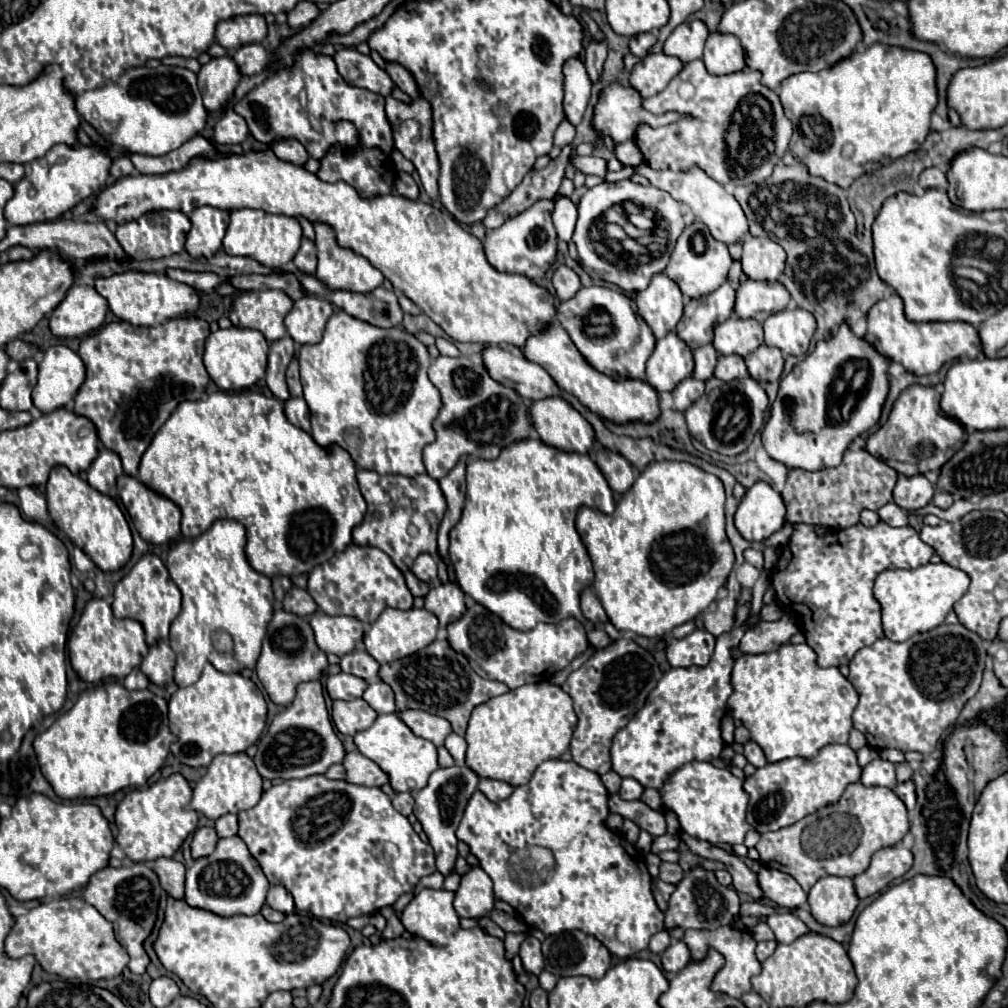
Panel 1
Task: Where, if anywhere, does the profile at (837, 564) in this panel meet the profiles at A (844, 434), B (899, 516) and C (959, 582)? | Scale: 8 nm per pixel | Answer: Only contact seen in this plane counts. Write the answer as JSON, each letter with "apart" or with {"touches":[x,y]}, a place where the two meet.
{"A":"apart","B":{"touches":[895,526]},"C":{"touches":[878,600]}}

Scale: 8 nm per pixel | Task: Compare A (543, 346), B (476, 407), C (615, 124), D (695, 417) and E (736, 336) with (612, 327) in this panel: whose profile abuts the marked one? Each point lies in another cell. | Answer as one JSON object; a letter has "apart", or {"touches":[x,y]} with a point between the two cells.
{"A":{"touches":[589,362]},"B":"apart","C":"apart","D":"apart","E":"apart"}

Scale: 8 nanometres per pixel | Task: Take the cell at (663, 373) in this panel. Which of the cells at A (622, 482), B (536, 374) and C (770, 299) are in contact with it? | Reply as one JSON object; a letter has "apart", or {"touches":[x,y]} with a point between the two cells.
{"A":"apart","B":"apart","C":"apart"}

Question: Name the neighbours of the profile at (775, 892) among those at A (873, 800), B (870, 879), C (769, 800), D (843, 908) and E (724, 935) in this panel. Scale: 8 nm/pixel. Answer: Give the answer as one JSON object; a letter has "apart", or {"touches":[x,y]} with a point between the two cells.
{"A":{"touches":[786,873]},"B":"apart","C":"apart","D":{"touches":[806,899]},"E":"apart"}

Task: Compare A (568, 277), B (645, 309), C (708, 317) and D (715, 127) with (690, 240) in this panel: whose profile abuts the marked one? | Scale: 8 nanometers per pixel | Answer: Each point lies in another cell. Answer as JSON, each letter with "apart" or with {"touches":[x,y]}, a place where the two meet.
{"A":"apart","B":{"touches":[675,284]},"C":{"touches":[706,294]},"D":"apart"}

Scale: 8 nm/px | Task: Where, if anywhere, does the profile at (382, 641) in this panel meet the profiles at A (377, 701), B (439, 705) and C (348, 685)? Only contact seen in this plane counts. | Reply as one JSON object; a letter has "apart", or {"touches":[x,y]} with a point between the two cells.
{"A":"apart","B":{"touches":[410,654]},"C":"apart"}

